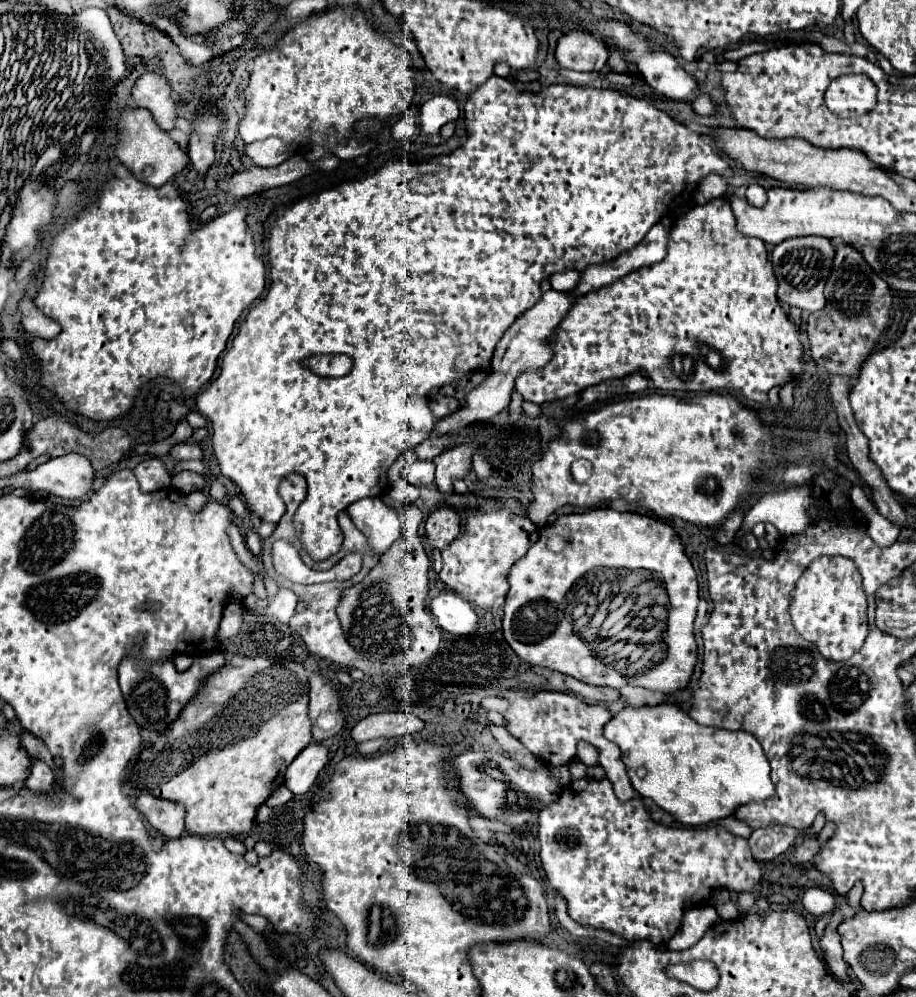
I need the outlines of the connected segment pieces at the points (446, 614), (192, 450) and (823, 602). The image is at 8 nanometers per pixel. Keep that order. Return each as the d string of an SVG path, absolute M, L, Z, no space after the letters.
M451 591L441 593L437 599L431 599L427 609L437 619L439 627L453 635L469 635L479 625L479 615L475 609Z
M179 443L171 449L171 457L177 461L185 461L185 459L203 459L203 449L197 443Z
M822 556L811 563L791 593L791 619L801 637L815 643L829 661L843 661L857 653L869 633L867 599L859 571L851 559Z

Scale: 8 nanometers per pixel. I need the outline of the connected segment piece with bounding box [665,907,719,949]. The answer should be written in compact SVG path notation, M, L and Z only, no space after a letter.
M695 907L695 909L689 909L685 913L685 917L683 917L681 929L665 945L669 949L689 949L691 945L695 945L695 941L699 941L699 937L703 937L703 933L715 921L719 921L719 915L711 907Z

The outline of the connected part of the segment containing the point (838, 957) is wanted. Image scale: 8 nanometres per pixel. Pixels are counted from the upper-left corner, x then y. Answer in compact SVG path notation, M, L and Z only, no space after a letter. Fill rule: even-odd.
M833 911L831 921L827 923L823 937L819 937L819 947L823 951L823 959L827 963L827 967L831 969L831 973L839 979L839 981L849 981L847 977L847 963L843 961L843 949L841 949L841 941L839 941L839 933L837 933L837 925L845 919L845 915L841 911Z

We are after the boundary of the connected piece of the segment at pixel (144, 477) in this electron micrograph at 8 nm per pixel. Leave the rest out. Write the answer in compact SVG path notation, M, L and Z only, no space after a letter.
M145 459L141 461L135 469L133 469L141 491L149 493L149 491L159 491L159 489L167 489L171 485L171 477L169 471L165 469L165 465L159 459Z

